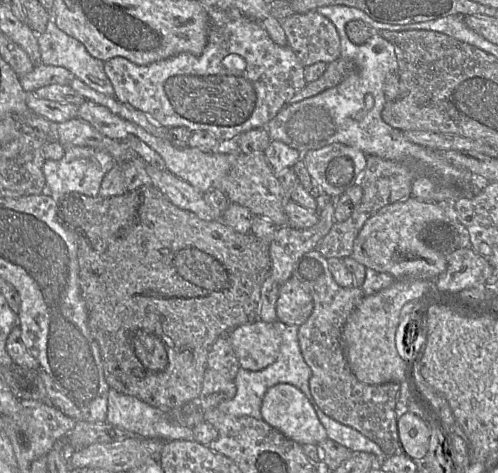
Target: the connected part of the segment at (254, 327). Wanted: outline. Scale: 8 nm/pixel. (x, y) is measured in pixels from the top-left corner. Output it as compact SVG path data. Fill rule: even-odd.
M257 319L227 333L240 367L259 371L276 361L281 336L273 323Z

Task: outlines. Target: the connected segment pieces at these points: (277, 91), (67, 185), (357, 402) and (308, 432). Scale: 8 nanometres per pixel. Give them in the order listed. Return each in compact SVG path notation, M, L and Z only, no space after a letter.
M232 8L216 12L209 19L208 41L200 55L180 53L148 65L137 65L124 57L104 62L104 71L112 83L115 98L131 105L166 128L187 127L192 132L204 130L217 138L221 147L234 143L243 132L266 127L288 101L306 85L305 66L288 46L276 44L265 28Z
M65 146L65 154L60 160L45 160L43 173L46 179L46 193L59 198L68 193L80 193L86 196L98 196L105 175L116 161L106 152L90 147Z
M311 250L296 262L292 278L301 283L314 303L311 315L299 326L298 340L302 356L311 368L309 387L317 405L327 416L374 441L385 456L402 454L395 411L400 383L369 385L359 381L350 369L341 343L347 319L365 297L361 287L339 286L331 274L328 259L317 250Z
M290 383L276 384L266 391L262 400L261 416L266 423L300 445L317 445L328 438L325 427L305 394Z

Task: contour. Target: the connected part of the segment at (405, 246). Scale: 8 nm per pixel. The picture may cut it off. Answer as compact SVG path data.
M415 197L398 201L378 210L370 217L354 240L351 257L366 268L385 272L394 279L423 279L433 282L447 267L447 255L453 250L471 247L469 232L456 220L456 211L450 201L423 201Z

